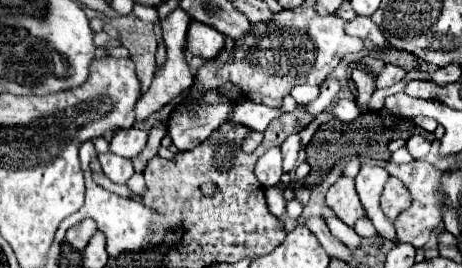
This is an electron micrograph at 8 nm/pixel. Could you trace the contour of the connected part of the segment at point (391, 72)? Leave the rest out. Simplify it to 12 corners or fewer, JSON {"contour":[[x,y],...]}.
{"contour":[[385,65],[375,75],[377,89],[387,89],[407,75],[397,65]]}

